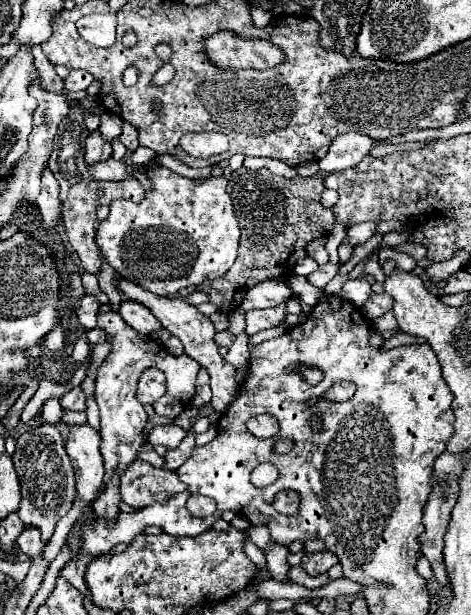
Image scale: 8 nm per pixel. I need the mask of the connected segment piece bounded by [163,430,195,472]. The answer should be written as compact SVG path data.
M189 430L187 436L183 438L183 442L175 450L169 450L165 454L165 466L163 468L171 470L171 472L177 472L177 468L191 456L193 448L195 448L195 432Z

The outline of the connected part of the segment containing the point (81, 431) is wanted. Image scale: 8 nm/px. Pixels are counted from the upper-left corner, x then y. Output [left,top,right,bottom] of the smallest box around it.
[43,424,105,562]

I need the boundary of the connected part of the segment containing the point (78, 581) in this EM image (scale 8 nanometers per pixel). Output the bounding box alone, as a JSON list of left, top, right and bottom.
[61,556,91,596]

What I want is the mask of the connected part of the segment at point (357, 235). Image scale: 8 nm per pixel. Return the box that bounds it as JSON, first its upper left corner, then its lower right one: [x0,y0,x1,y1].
[346,221,376,246]

